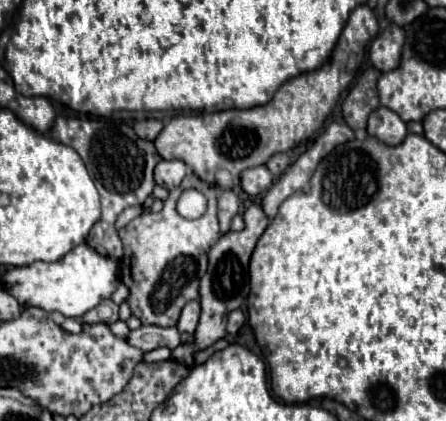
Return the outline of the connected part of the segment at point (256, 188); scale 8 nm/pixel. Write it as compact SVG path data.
M261 165L261 167L255 167L255 169L243 171L243 175L241 175L241 189L245 193L249 193L251 197L257 197L265 189L269 189L273 185L273 181L275 181L275 175L265 165Z

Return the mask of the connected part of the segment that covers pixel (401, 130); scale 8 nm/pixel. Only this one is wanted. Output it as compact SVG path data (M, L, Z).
M379 107L369 117L367 133L387 145L399 145L407 135L407 127L397 113L393 113L387 107Z

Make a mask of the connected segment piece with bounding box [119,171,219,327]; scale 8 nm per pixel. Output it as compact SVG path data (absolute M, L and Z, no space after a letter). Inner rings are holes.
M193 171L181 181L179 189L169 193L169 199L163 203L159 213L143 213L129 221L121 231L119 239L123 243L123 261L119 263L121 279L129 287L129 307L143 325L173 327L179 321L179 313L187 301L199 297L199 281L207 271L207 253L211 245L219 239L219 221L217 221L217 193L215 187L203 183ZM185 189L201 191L209 207L203 217L189 221L175 211L175 203Z

